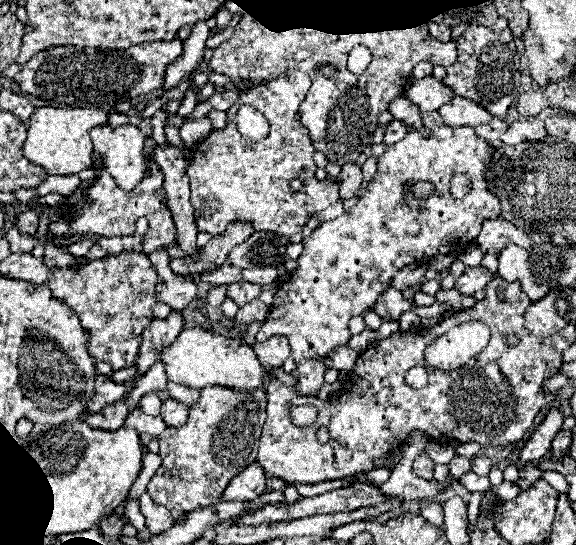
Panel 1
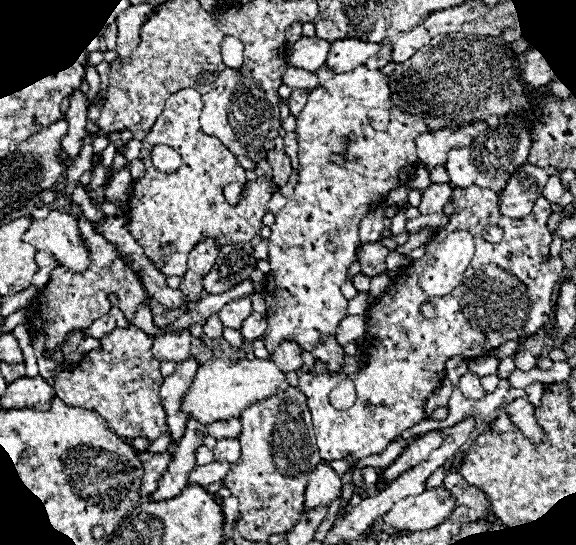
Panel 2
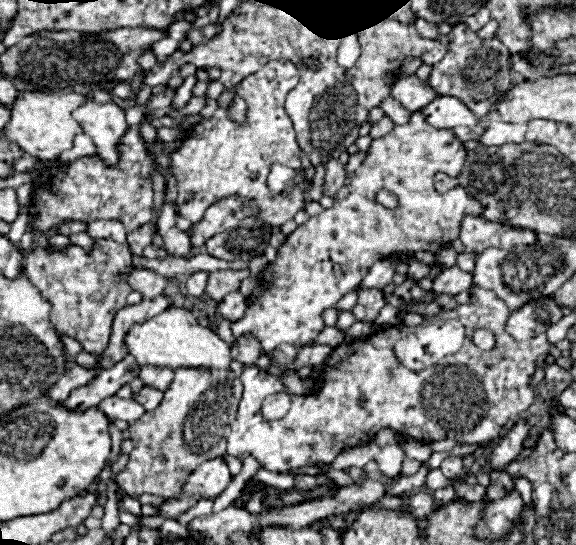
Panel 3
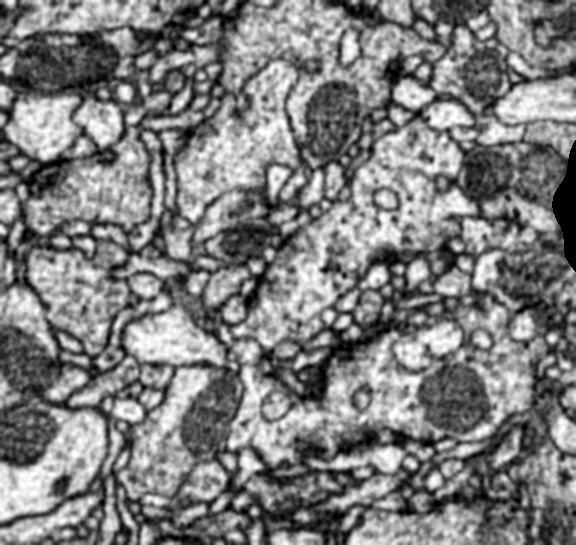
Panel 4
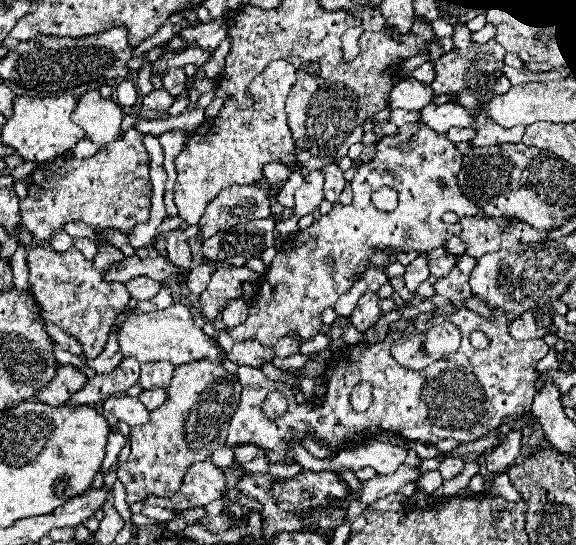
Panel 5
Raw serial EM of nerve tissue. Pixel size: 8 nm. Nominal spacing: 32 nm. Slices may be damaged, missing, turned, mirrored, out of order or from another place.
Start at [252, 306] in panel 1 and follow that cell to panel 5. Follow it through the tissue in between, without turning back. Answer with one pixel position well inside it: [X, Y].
[236, 312]

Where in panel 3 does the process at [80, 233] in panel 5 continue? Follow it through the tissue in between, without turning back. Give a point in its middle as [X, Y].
[67, 228]

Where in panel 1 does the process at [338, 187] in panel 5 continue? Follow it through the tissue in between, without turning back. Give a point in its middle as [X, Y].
[351, 174]

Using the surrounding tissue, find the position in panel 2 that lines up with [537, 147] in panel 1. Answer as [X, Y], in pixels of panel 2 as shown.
[431, 50]

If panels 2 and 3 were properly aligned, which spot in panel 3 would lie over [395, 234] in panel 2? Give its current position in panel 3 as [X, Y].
[400, 292]

